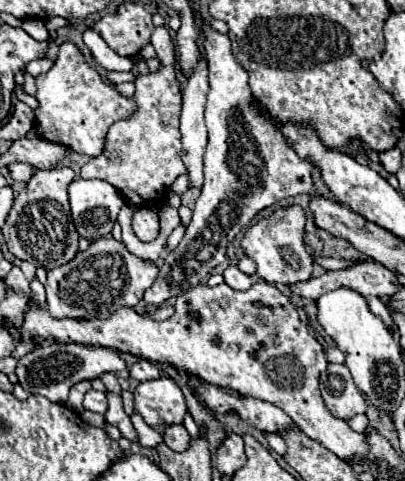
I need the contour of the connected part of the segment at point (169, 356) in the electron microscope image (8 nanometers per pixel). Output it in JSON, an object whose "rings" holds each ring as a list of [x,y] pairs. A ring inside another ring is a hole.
{"rings":[[[257,281],[249,291],[235,291],[227,283],[217,287],[209,287],[209,285],[193,287],[177,297],[175,315],[169,317],[167,321],[155,321],[151,317],[145,317],[143,313],[137,313],[135,309],[119,309],[119,313],[113,313],[107,321],[71,321],[71,319],[55,321],[45,311],[45,307],[37,307],[35,303],[29,303],[21,337],[29,339],[33,335],[39,335],[43,339],[57,337],[61,343],[91,343],[91,345],[111,347],[149,361],[175,365],[177,369],[201,377],[211,385],[223,389],[229,387],[241,395],[273,403],[275,407],[283,409],[293,419],[293,423],[297,423],[311,439],[317,439],[321,445],[325,445],[343,461],[359,463],[359,465],[371,463],[367,437],[363,433],[355,433],[343,419],[333,417],[321,399],[319,373],[327,367],[323,345],[309,333],[307,323],[301,321],[299,311],[289,301],[289,297],[283,295],[271,283]]]}

